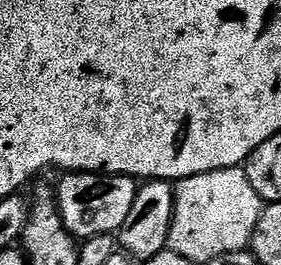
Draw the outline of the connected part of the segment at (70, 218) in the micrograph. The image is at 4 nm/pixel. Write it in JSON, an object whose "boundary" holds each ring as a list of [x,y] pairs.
{"boundary":[[[68,172],[56,184],[58,213],[75,240],[91,240],[97,236],[114,236],[122,231],[128,214],[136,203],[140,184],[132,176],[113,176],[103,172]]]}

